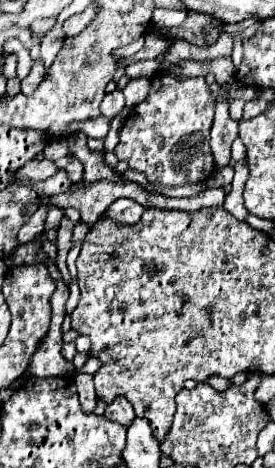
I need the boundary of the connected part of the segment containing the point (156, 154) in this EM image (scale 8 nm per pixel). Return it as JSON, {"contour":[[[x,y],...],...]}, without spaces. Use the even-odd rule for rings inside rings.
{"contour":[[[159,70],[151,78],[149,96],[141,104],[137,104],[131,110],[129,118],[125,120],[119,132],[119,144],[115,148],[115,156],[119,160],[125,160],[131,170],[141,172],[147,178],[147,182],[153,186],[175,188],[191,182],[203,182],[215,170],[215,162],[209,146],[209,130],[213,124],[213,114],[215,114],[215,98],[203,76],[179,78],[175,74],[167,74],[165,70]]]}

